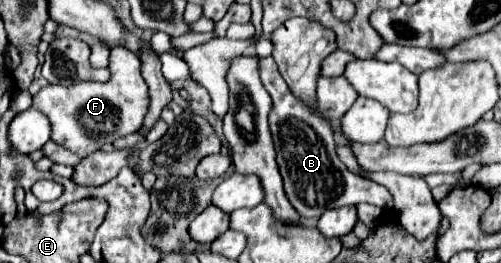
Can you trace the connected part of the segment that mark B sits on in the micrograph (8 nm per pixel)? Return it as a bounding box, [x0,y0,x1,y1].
[260,56,392,220]

